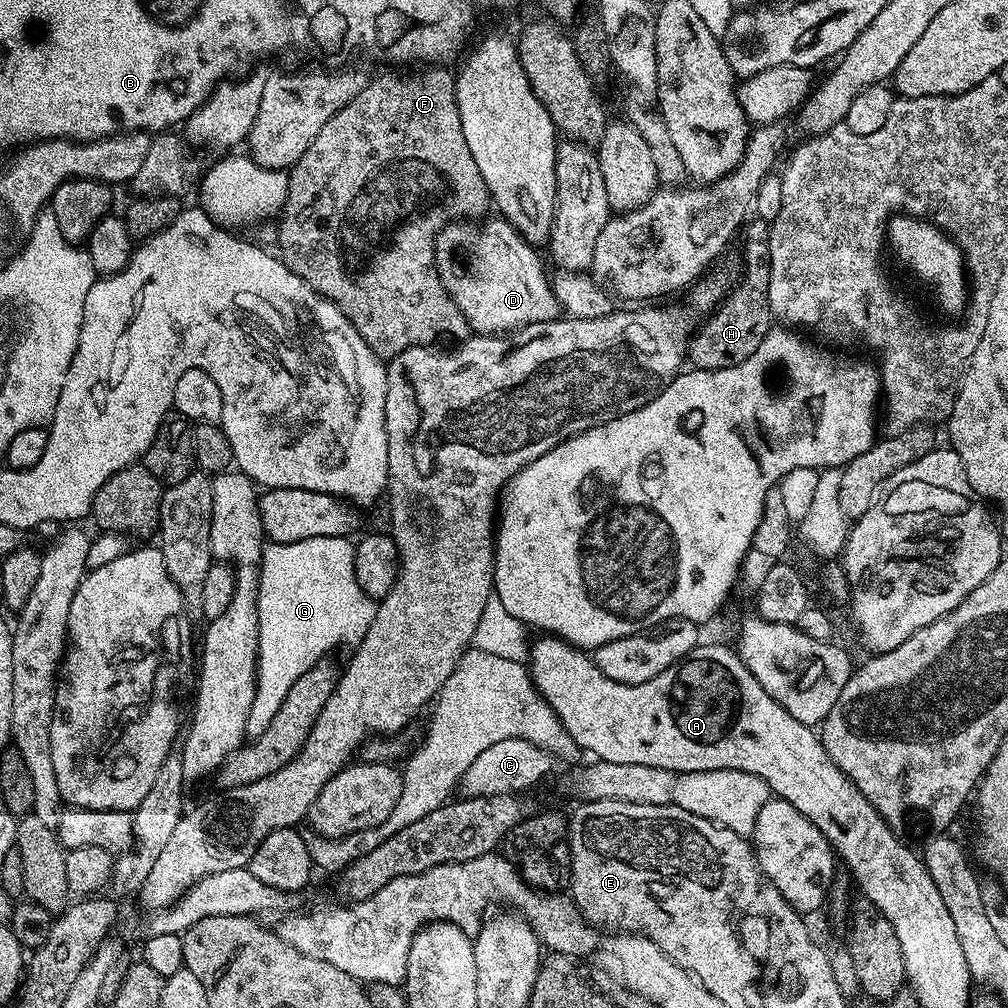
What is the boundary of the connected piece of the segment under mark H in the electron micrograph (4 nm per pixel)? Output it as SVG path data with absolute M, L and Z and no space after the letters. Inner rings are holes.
M752 218L743 225L744 277L736 289L729 291L707 317L704 325L693 331L688 341L687 363L702 370L722 370L746 362L750 354L762 346L766 334L773 327L774 317L768 301L770 278L770 224L767 220ZM752 220L752 221L751 221Z

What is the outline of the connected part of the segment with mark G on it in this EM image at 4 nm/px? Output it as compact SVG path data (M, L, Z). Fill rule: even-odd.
M346 536L306 538L289 544L269 543L260 560L258 582L258 650L256 693L246 718L246 733L255 738L270 726L290 686L345 640L356 646L374 622L377 601L360 589L354 574L355 543Z

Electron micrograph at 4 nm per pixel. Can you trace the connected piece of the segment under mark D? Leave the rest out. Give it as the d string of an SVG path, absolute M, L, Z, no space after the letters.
M488 218L481 228L472 222L447 224L436 238L434 259L436 275L448 297L462 310L471 331L476 334L508 334L534 322L555 320L561 315L560 301L552 292L552 280L544 273L544 264L535 247L517 232L516 227L503 218Z

